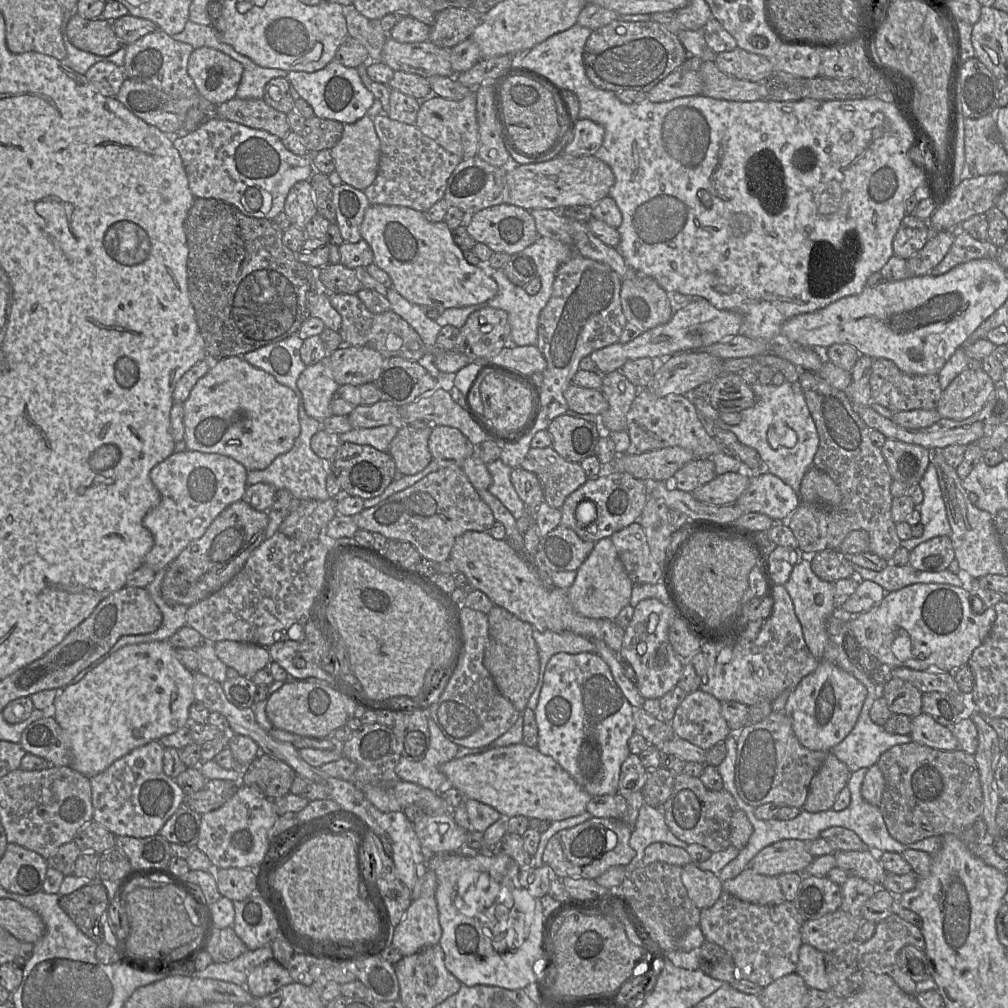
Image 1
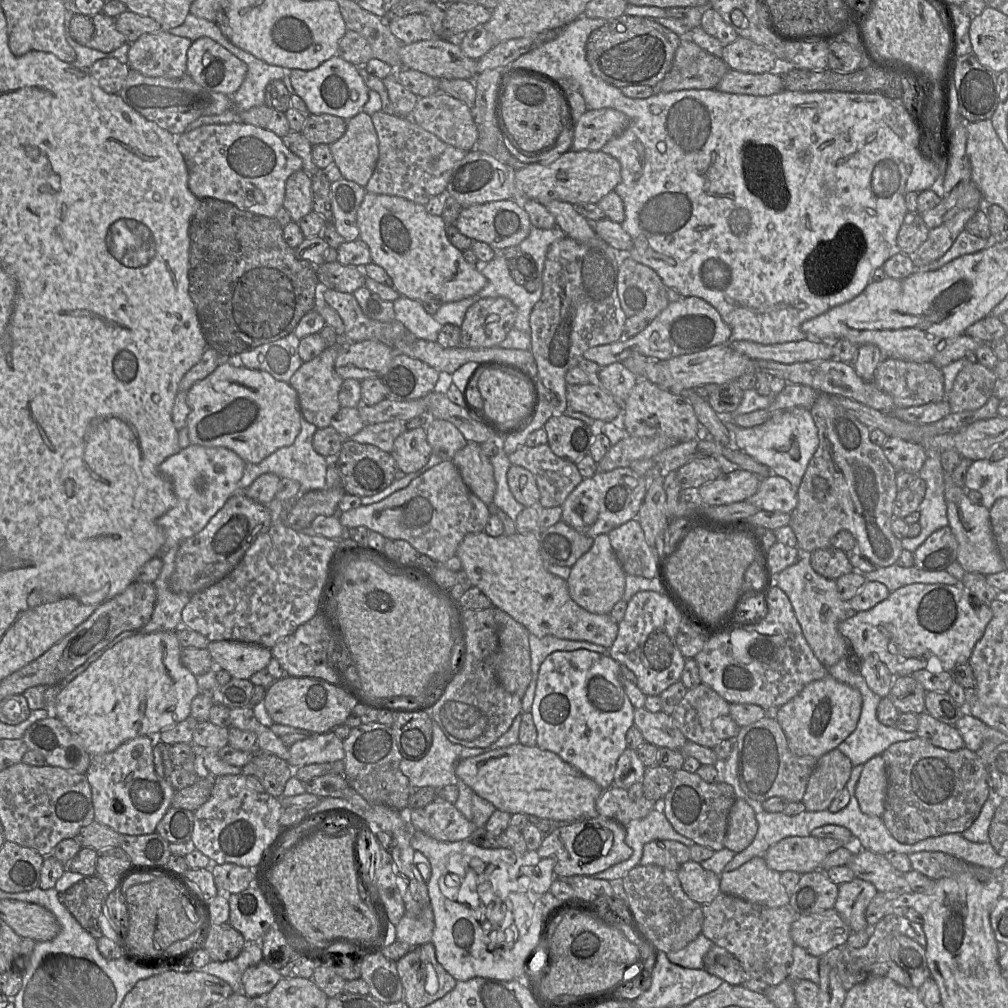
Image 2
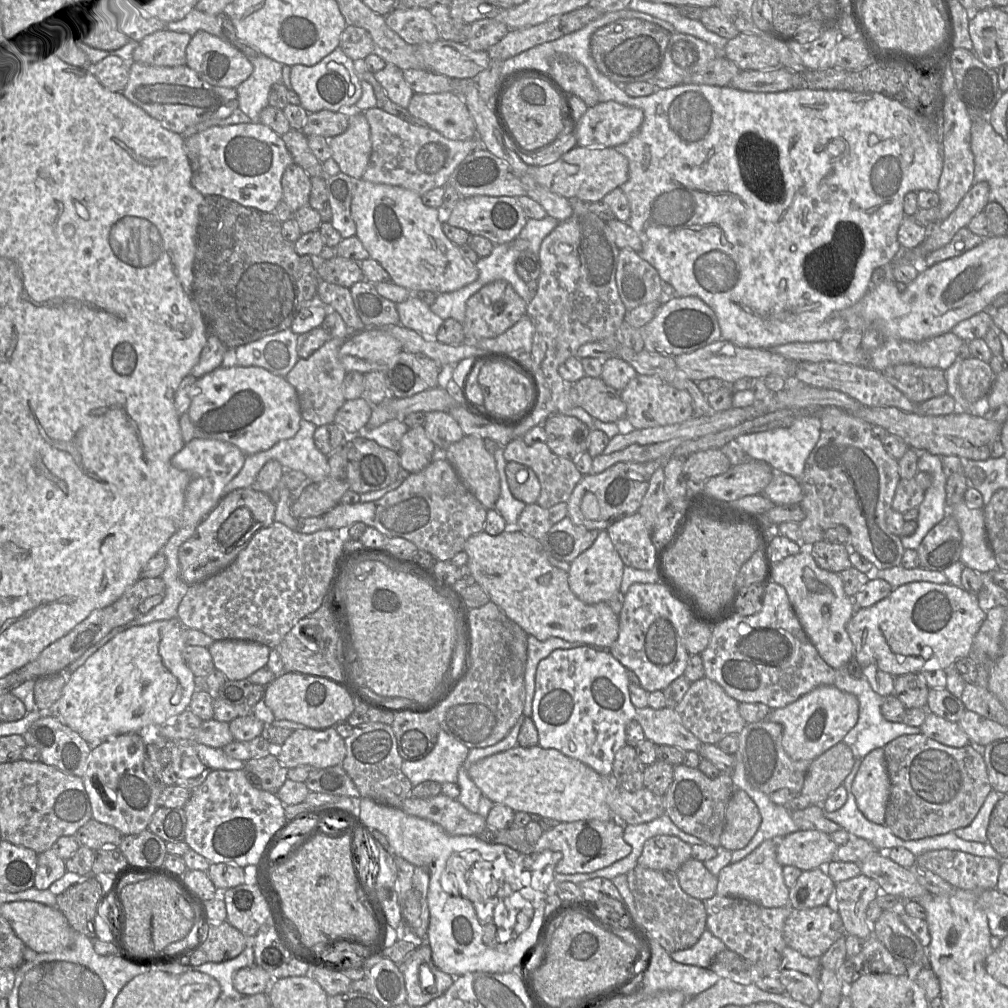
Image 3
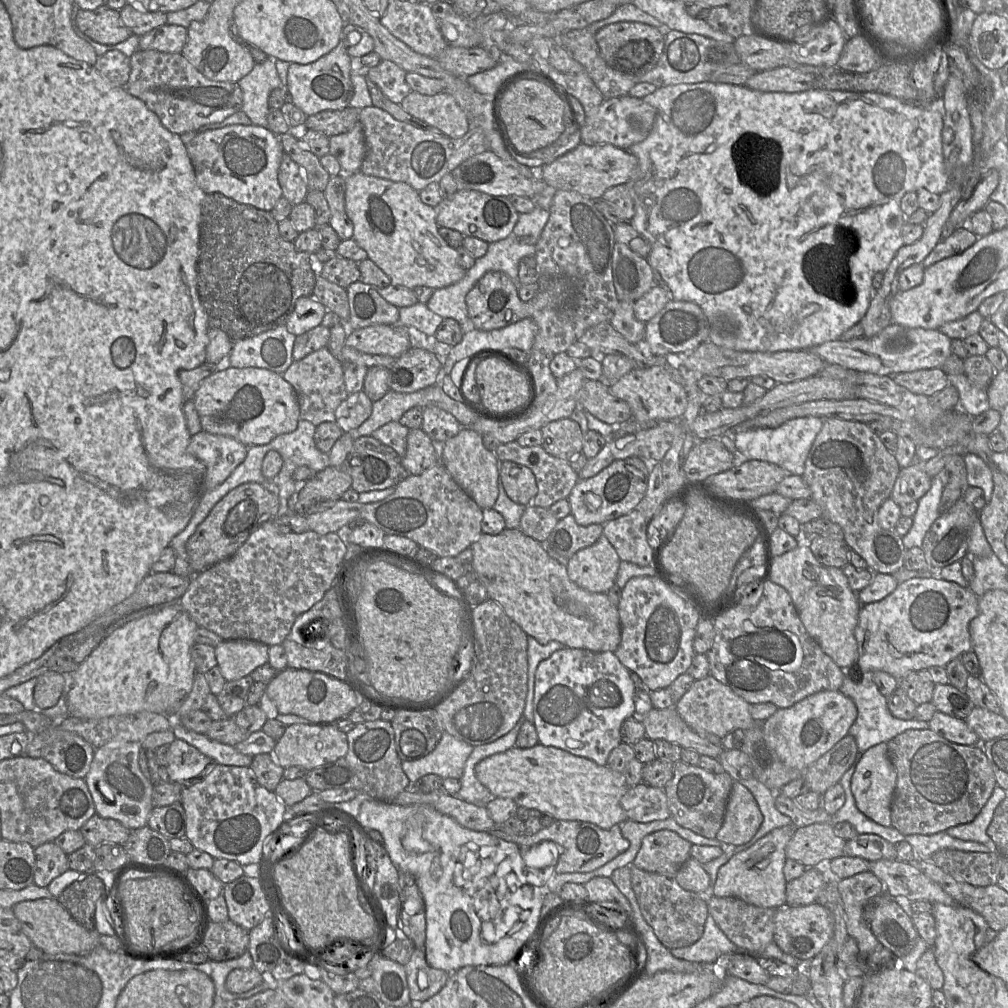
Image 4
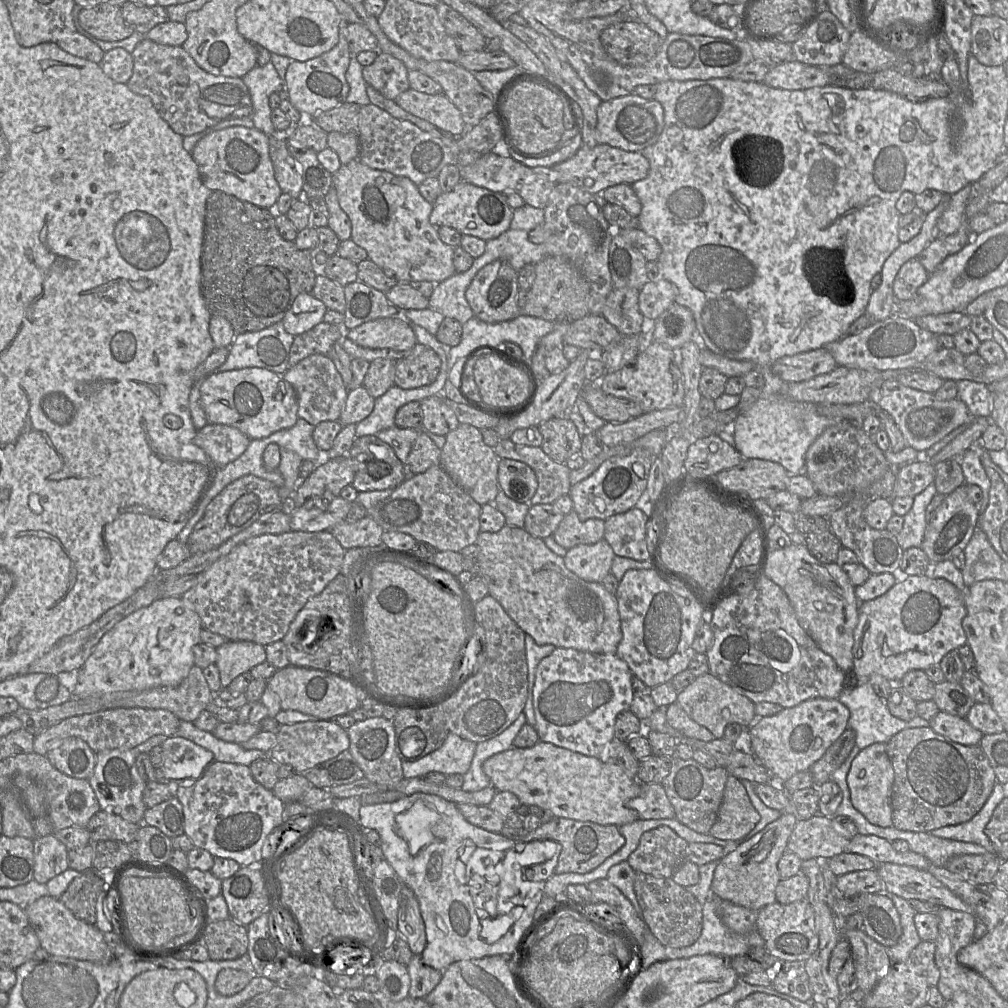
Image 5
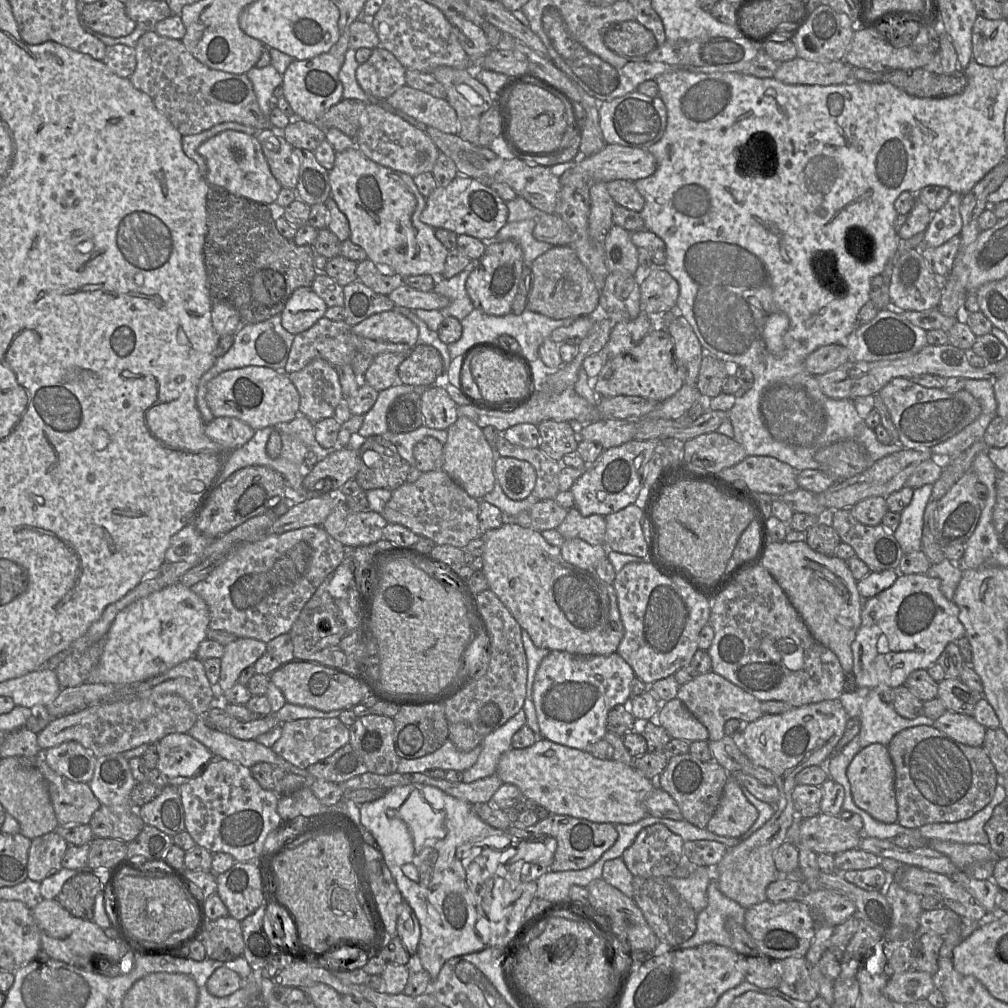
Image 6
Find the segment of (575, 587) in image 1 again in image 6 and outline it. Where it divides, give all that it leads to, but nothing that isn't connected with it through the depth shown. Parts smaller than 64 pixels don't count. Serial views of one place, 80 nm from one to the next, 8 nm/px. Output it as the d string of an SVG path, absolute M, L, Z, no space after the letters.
M579 538L565 539L560 549L565 561L585 570L594 570L597 563L607 557L605 545L591 545Z

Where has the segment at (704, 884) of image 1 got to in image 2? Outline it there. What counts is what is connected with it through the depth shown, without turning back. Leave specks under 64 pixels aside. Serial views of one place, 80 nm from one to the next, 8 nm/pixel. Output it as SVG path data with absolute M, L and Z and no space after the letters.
M689 860L677 871L685 894L700 905L712 902L720 892L720 876L704 869L700 863Z

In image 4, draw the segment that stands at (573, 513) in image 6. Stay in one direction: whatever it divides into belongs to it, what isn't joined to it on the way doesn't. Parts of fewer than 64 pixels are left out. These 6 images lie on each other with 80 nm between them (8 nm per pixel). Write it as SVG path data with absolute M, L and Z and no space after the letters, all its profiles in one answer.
M572 514L558 521L546 542L559 555L569 559L580 549L593 545L603 533L603 525L578 525Z

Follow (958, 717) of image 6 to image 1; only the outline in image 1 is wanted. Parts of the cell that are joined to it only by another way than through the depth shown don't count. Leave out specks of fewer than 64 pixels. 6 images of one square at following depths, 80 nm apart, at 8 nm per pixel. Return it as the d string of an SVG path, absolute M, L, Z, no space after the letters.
M921 712L912 717L911 724L912 741L943 751L959 749L959 743L951 729L939 724L930 715Z

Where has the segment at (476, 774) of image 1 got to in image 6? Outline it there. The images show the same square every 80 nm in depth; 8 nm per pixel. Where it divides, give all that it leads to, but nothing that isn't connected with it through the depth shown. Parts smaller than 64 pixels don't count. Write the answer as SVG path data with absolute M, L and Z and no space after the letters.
M544 738L524 749L511 748L499 759L496 774L504 784L517 786L526 799L535 801L551 814L568 815L594 823L634 824L649 815L645 800L657 786L632 765L615 760L601 760L589 752L560 745Z

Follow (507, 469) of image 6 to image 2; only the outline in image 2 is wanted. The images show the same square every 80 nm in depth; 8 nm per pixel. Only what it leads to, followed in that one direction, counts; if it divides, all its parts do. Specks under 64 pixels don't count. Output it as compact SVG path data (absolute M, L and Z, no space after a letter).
M511 465L507 471L507 481L514 498L524 507L538 506L540 492L534 475L527 469Z

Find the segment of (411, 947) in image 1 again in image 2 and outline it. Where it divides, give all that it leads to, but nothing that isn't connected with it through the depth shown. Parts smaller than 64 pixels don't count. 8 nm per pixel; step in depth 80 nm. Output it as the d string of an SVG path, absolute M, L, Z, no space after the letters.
M431 906L418 915L405 914L396 927L397 941L419 947L432 941L434 914Z

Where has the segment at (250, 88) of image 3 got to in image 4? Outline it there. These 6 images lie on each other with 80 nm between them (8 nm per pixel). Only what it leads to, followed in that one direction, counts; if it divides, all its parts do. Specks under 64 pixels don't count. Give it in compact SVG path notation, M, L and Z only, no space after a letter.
M268 57L256 63L254 68L237 83L242 90L241 110L250 118L253 125L267 128L269 112L269 95L275 88L281 87L276 57Z

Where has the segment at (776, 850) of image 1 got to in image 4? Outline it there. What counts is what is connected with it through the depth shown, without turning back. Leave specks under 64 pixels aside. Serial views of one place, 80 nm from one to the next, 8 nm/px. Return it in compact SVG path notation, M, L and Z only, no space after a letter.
M815 823L797 828L786 845L785 856L806 868L823 868L826 863L843 856L844 839L834 832L834 825Z

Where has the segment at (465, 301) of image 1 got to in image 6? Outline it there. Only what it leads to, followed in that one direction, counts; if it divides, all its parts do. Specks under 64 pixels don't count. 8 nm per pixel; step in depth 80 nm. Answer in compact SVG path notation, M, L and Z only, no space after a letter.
M357 147L336 152L333 168L328 172L331 197L349 222L350 240L359 245L374 264L386 264L403 278L429 274L441 277L449 250L435 237L433 228L420 220L426 198L419 192L413 177L367 158Z

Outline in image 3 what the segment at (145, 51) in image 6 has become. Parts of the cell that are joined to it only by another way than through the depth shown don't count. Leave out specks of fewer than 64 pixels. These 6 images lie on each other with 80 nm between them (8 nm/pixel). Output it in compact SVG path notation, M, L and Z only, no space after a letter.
M131 61L129 80L122 93L158 120L164 128L179 134L199 122L224 119L238 108L238 94L235 88L212 85L187 65L148 66Z

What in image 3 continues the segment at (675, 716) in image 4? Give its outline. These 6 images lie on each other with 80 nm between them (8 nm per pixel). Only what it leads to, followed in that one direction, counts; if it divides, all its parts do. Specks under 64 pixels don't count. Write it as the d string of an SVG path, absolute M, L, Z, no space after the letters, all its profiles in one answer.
M649 706L636 709L635 720L641 725L645 738L656 745L667 745L682 751L695 751L703 743L687 730L680 716L672 708L653 709Z

